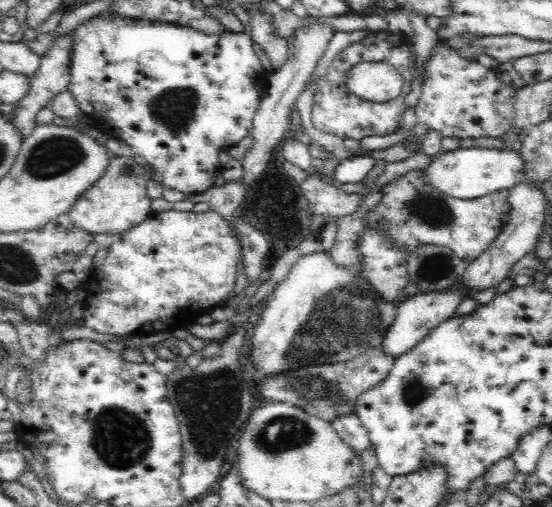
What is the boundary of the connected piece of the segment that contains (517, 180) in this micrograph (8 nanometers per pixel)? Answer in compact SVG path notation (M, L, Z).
M454 149L446 155L434 156L428 167L423 171L425 180L439 191L458 199L476 199L498 190L510 191L518 184L532 184L524 171L524 160L518 150L485 149Z

